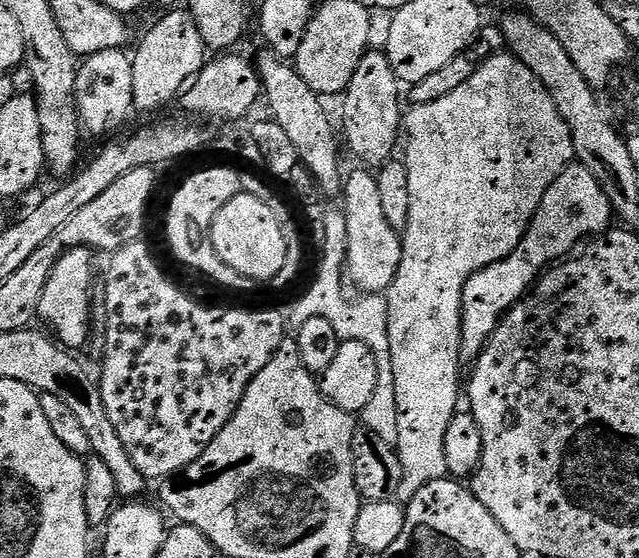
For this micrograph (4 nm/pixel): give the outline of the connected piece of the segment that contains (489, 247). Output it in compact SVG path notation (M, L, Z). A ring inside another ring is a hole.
M500 51L492 57L477 65L476 70L462 83L462 87L450 91L450 95L437 99L434 103L425 105L412 105L407 110L402 121L402 133L408 137L408 150L402 154L402 160L408 167L408 186L410 187L410 219L407 227L402 230L404 250L402 251L402 263L398 263L398 275L390 283L386 290L388 299L388 326L390 327L390 360L394 362L394 395L398 395L398 443L394 446L396 453L400 456L400 470L402 479L400 486L395 491L395 500L407 503L426 487L426 483L443 481L449 476L446 465L446 429L450 425L453 416L458 412L458 406L462 401L462 377L460 381L460 312L462 311L462 291L464 285L482 267L490 267L490 263L498 263L506 259L518 247L522 235L528 230L528 224L534 219L550 183L558 179L558 175L570 163L570 138L568 128L558 115L558 107L554 107L554 99L542 87L542 83L518 58L512 56L511 52Z

